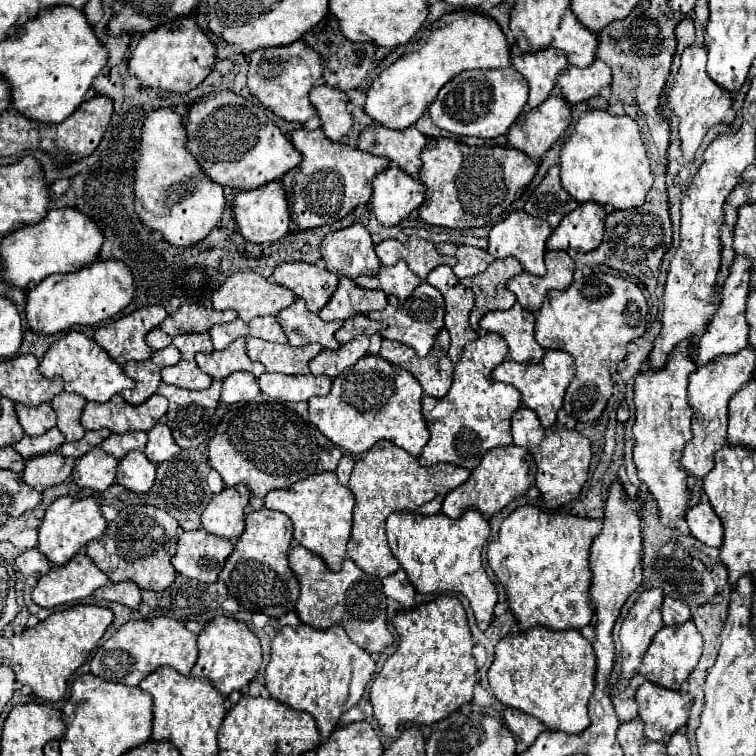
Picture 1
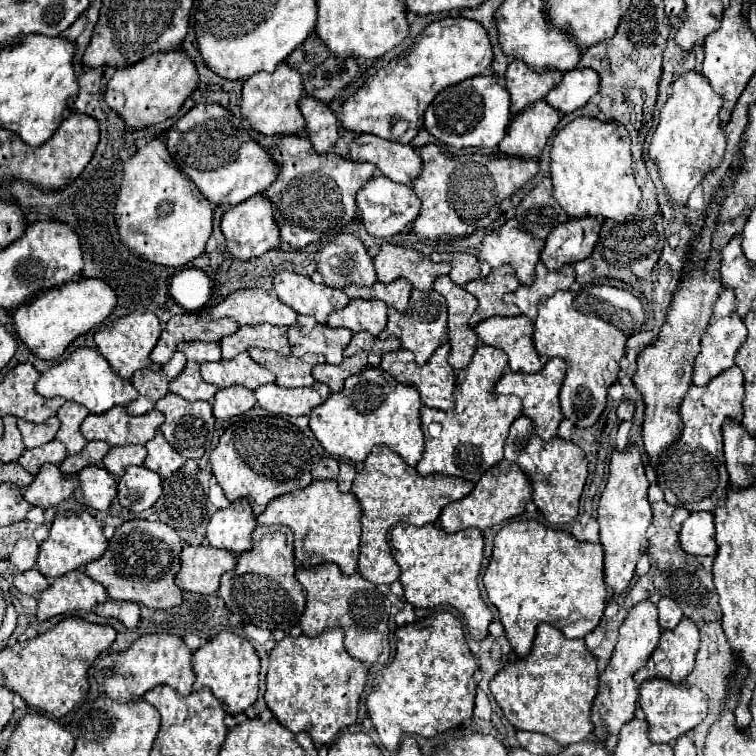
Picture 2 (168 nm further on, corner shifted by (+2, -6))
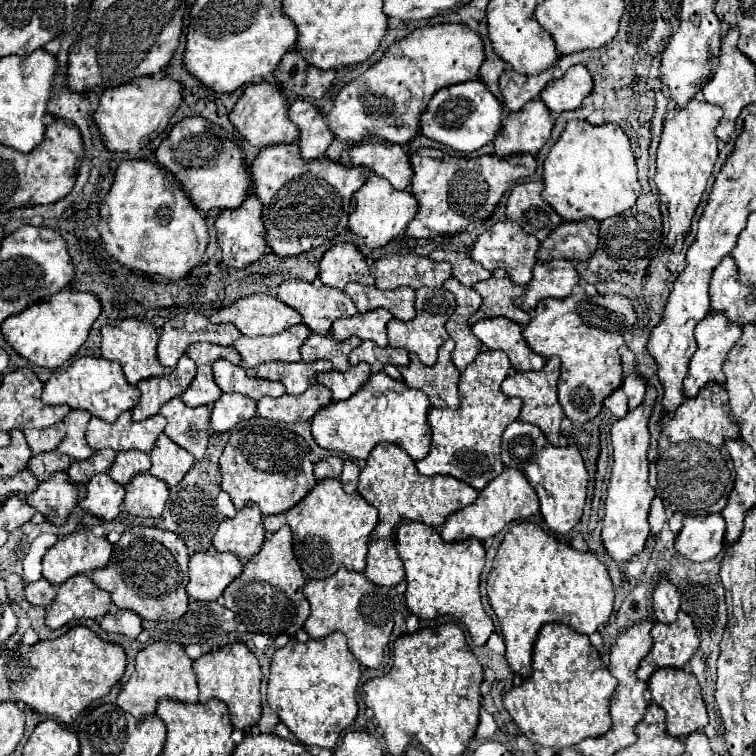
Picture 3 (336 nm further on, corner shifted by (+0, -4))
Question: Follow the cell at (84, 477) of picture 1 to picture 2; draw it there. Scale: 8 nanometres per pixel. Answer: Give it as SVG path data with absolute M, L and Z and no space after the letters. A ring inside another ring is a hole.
M87 466L81 470L79 482L81 484L75 490L75 498L95 510L107 510L117 496L115 478L101 466Z

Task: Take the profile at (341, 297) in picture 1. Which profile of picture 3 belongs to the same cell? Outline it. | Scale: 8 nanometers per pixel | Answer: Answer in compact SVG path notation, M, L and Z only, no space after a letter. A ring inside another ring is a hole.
M385 308L369 310L365 314L355 314L351 318L339 318L331 326L331 334L337 340L345 340L349 336L359 336L361 340L373 340L377 346L387 346L387 322L391 320L391 312Z

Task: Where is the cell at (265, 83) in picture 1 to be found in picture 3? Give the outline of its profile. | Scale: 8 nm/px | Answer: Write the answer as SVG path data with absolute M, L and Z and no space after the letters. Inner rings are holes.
M259 82L259 84L249 84L239 102L235 104L231 112L231 122L235 128L253 144L253 146L271 146L271 144L283 144L283 142L297 142L299 140L299 130L293 122L289 122L289 100L285 92L275 84L275 82Z

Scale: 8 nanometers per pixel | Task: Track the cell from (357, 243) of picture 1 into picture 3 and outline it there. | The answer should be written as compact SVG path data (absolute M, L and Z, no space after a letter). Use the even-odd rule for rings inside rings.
M353 242L335 244L323 254L319 264L319 280L337 290L343 290L347 282L375 286L375 278L369 272L365 256Z

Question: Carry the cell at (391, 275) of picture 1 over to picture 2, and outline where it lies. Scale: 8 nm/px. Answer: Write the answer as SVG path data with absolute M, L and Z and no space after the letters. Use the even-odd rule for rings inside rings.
M399 278L391 284L381 284L375 282L369 288L361 288L361 286L347 286L343 288L343 292L349 298L361 298L361 300L381 300L385 302L389 308L395 308L399 312L403 312L407 308L409 302L409 294L411 294L411 284L405 278Z

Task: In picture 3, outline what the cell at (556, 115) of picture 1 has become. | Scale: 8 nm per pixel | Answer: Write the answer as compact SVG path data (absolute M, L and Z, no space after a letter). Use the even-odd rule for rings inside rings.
M541 98L531 100L519 112L507 114L501 132L495 136L495 154L537 154L549 140L553 118Z

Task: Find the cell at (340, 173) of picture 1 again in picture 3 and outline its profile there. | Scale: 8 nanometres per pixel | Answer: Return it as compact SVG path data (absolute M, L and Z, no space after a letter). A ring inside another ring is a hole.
M273 144L259 152L259 156L251 164L251 176L253 176L253 192L263 202L263 222L267 228L267 244L273 248L279 256L297 256L301 252L307 252L311 248L317 248L321 244L333 242L343 230L349 228L349 202L353 194L363 186L363 182L369 176L367 166L343 166L339 162L333 162L331 158L315 158L311 162L301 158L299 146L293 144Z

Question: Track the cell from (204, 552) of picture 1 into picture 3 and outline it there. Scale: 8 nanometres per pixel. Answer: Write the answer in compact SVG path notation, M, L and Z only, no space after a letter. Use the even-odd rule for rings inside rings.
M195 552L189 560L187 594L195 600L217 600L241 570L241 560L231 552Z

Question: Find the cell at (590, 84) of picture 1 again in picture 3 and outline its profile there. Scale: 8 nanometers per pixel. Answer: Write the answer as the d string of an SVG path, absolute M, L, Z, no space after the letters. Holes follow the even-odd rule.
M573 66L569 68L563 78L553 80L553 84L545 86L545 92L541 92L543 102L551 112L565 112L575 110L583 104L583 100L593 90L593 76L585 66Z

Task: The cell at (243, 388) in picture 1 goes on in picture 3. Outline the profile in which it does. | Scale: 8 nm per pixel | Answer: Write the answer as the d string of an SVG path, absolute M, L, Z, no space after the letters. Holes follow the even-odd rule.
M231 392L231 394L223 394L215 404L213 404L213 412L211 412L211 428L215 432L227 432L233 426L237 426L243 420L249 420L255 416L257 410L257 402L253 402L253 398Z

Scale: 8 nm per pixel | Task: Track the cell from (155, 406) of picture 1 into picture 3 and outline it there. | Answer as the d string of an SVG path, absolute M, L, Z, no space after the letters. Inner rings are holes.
M123 412L111 424L101 418L91 418L87 426L87 442L93 450L113 448L115 452L121 452L121 450L151 452L165 424L167 420L159 414L143 422L133 422L131 412Z

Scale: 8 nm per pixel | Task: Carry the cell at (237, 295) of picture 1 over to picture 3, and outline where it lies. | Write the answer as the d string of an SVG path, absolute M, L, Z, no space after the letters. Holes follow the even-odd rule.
M251 294L227 308L213 310L209 320L215 324L231 322L245 336L263 336L277 334L289 326L301 324L301 314L273 296Z

